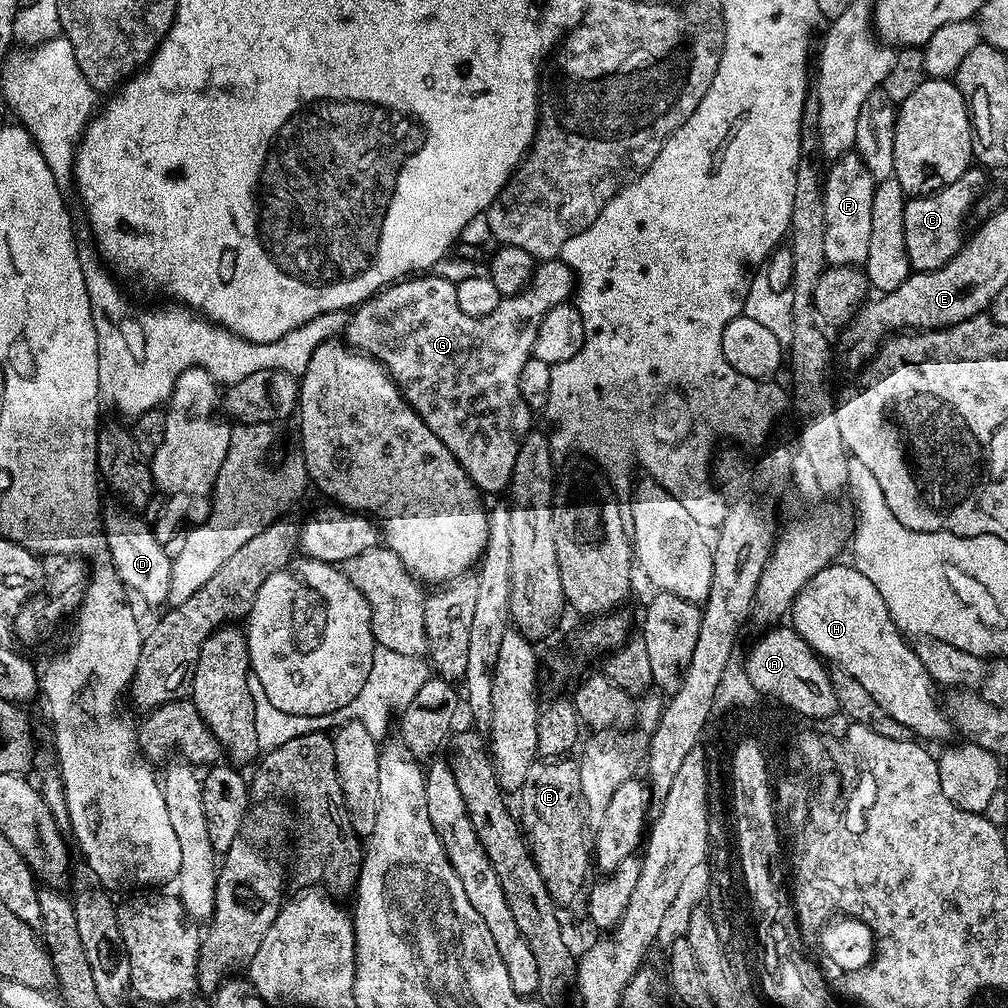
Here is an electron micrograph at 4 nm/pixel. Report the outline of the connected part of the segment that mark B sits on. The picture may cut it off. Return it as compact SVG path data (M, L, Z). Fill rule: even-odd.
M572 758L537 759L536 763L530 767L530 774L527 775L526 782L518 791L520 827L528 841L529 848L532 849L532 857L538 866L538 874L542 874L542 882L546 882L546 890L557 906L574 903L576 895L580 891L581 895L589 883L590 832L585 825L585 811L581 807L579 766L575 759L570 759Z

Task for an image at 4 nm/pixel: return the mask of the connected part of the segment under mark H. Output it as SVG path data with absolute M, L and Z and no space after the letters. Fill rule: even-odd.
M833 562L814 574L792 603L790 624L821 660L837 664L843 675L856 679L890 718L911 730L913 737L929 742L954 736L952 721L941 701L936 701L937 685L922 666L915 647L907 644L905 633L896 627L874 582L851 563Z

